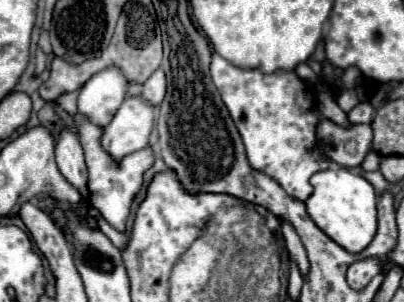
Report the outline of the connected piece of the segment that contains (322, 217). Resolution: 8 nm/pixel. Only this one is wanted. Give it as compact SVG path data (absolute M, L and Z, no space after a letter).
M339 166L315 172L311 176L311 184L313 194L305 202L311 220L347 252L359 254L363 248L367 248L377 234L377 196L373 186L363 176Z

